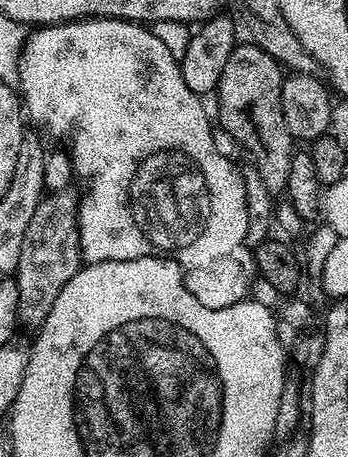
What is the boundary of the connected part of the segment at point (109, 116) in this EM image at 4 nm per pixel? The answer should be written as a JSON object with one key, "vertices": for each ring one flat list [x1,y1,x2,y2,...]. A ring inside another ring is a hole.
{"vertices":[[93,18,77,20,72,23,57,24,35,29,27,35,24,48,20,51,20,83,23,109,27,117,45,126,52,134,68,134,72,130,72,148,70,155,72,168,77,179,92,178,88,186,92,191,81,197,78,202,76,223,80,225,80,257,85,263,117,262,118,260,138,260,163,256,180,265,186,288,206,308,226,308,238,304,249,297,251,282,256,274,253,247,248,245,248,205,241,171,232,167,232,162,216,147,216,138,212,135,212,126,208,123,208,114,204,111,201,95,186,86,180,71,179,61,170,54,166,45,154,36,152,30,138,22,124,22,121,18],[124,190,140,190,135,198]]}

